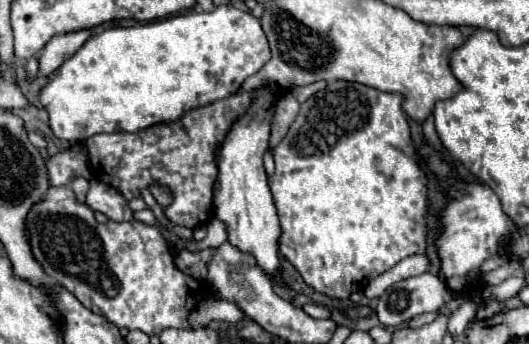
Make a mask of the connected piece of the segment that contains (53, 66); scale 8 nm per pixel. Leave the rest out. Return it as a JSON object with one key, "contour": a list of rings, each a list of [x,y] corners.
{"contour":[[[78,30],[78,32],[54,36],[38,56],[40,74],[52,76],[62,66],[62,62],[66,62],[66,58],[72,58],[82,48],[86,38],[90,38],[90,30]]]}

